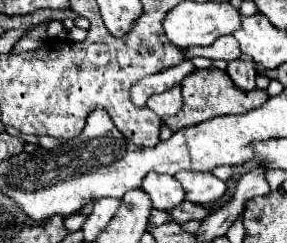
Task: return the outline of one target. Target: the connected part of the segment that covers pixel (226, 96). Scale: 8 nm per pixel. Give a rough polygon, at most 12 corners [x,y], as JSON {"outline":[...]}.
{"outline":[[226,71],[182,81],[184,105],[164,123],[178,131],[260,107],[266,91],[240,91]]}

